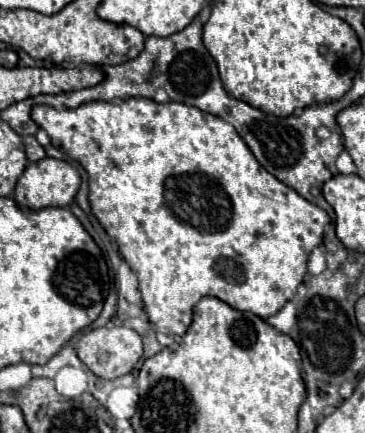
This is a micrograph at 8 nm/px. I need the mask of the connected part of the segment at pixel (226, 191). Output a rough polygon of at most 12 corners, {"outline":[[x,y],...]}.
{"outline":[[33,106],[157,332],[263,320],[325,210],[213,114]]}

